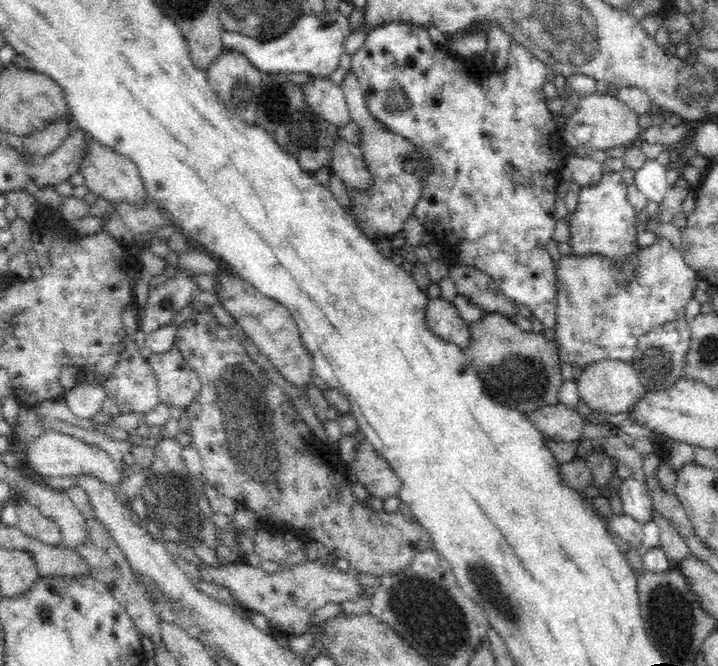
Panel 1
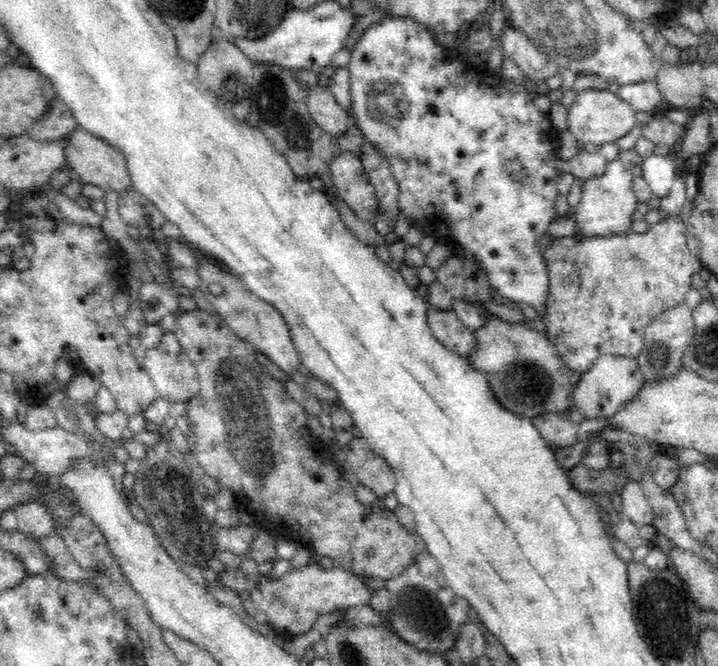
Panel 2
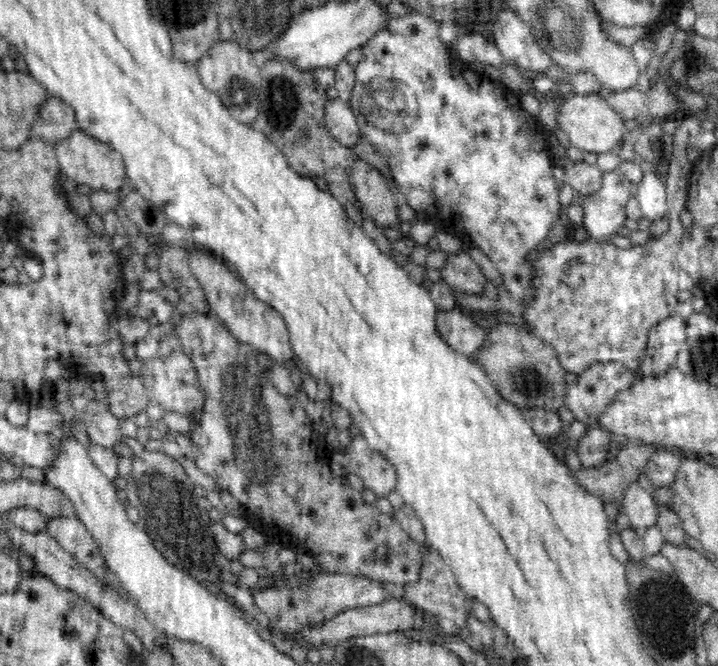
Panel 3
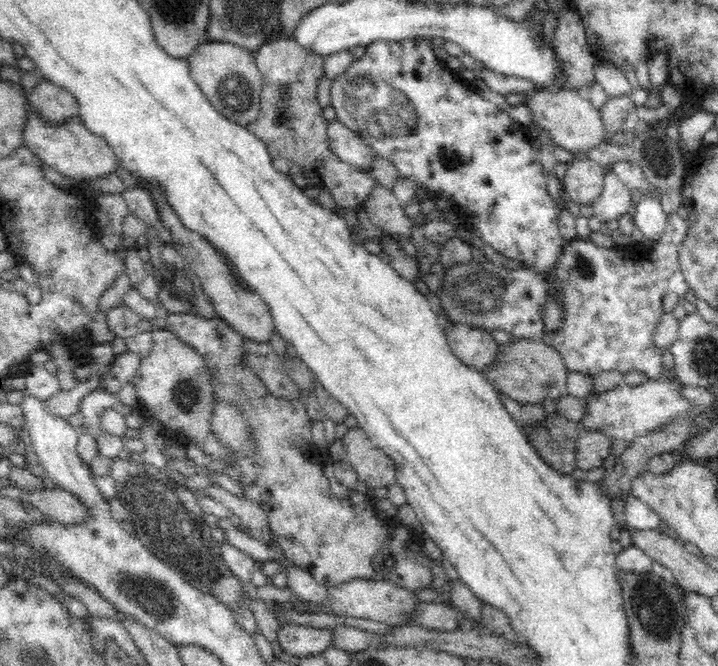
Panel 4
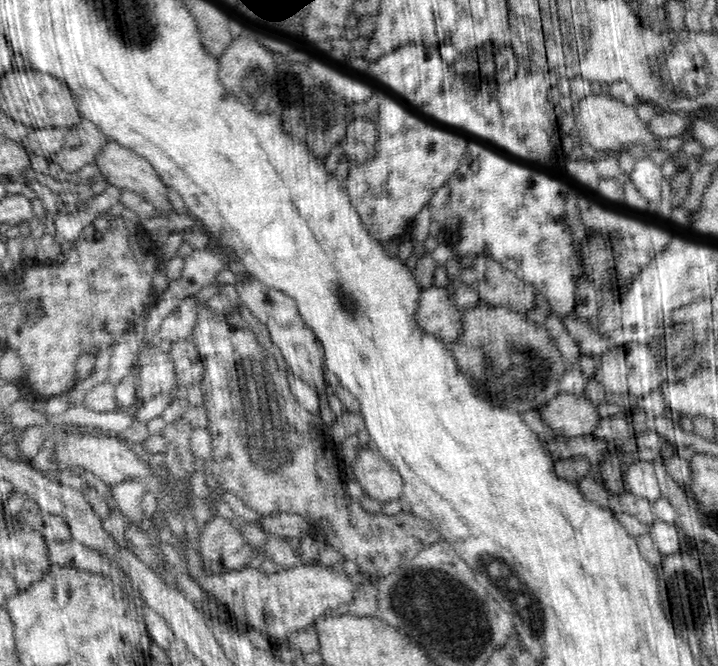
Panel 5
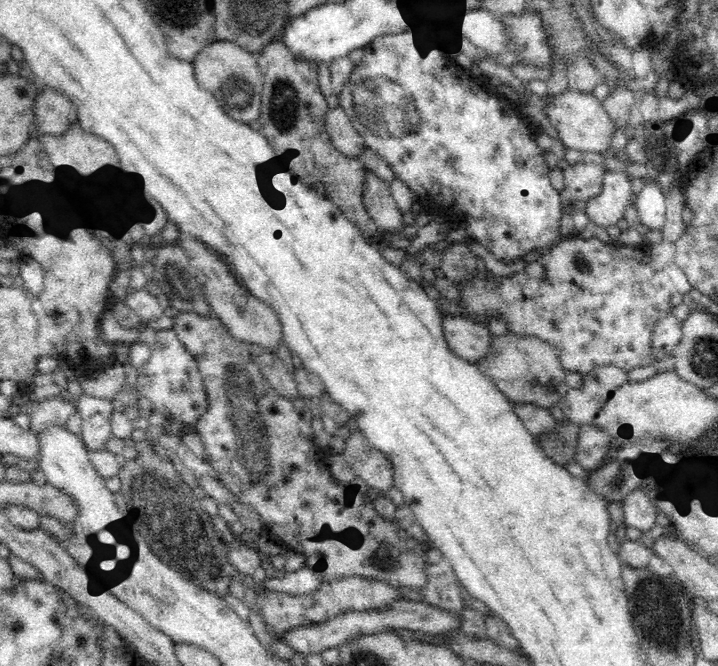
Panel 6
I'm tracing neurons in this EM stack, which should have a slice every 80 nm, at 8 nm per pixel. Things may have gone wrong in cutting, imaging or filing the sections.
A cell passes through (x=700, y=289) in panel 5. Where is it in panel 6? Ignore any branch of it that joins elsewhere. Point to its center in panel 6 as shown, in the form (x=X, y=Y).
(x=597, y=304)

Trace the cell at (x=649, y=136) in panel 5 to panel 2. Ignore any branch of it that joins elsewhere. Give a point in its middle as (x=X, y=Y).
(x=599, y=118)

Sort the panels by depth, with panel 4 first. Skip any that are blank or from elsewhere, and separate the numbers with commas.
4, 6, 3, 2, 1, 5

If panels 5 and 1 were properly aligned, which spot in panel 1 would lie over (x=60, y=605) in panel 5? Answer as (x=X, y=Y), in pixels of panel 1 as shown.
(x=58, y=614)

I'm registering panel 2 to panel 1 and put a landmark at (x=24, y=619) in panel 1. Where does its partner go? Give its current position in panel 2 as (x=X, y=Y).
(x=19, y=616)

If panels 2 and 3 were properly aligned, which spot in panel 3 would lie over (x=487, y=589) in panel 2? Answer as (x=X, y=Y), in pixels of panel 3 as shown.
(x=497, y=591)

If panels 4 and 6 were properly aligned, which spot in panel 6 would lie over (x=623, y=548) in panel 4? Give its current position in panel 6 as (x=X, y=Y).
(x=623, y=548)

